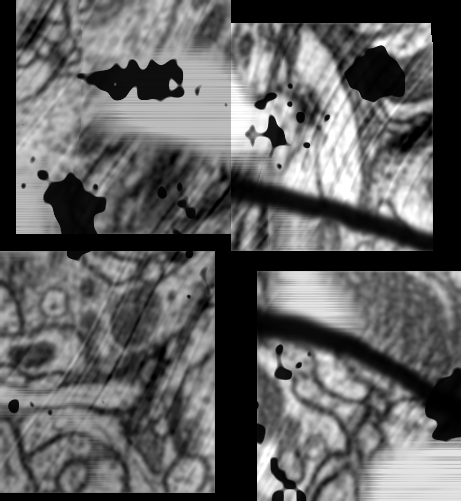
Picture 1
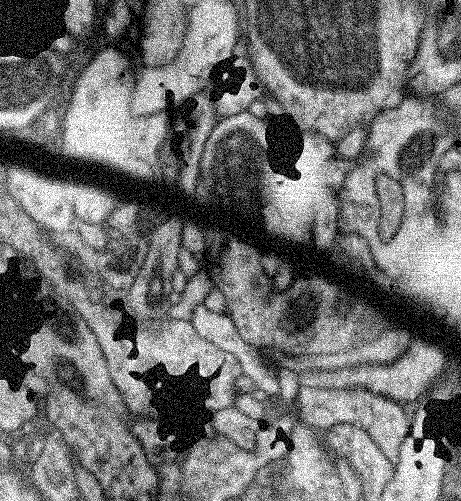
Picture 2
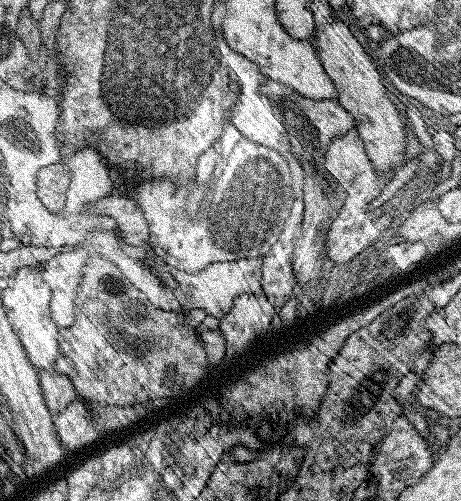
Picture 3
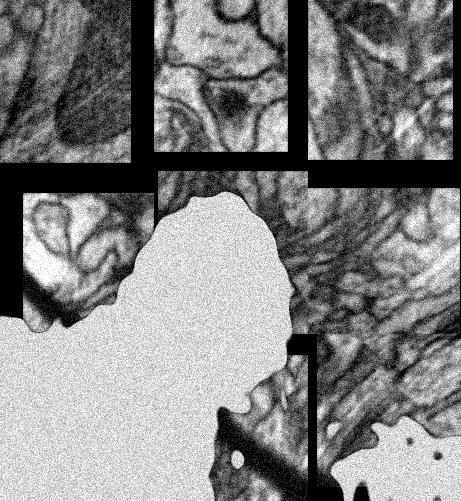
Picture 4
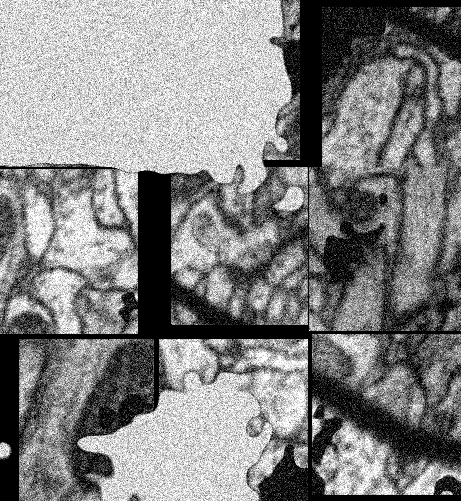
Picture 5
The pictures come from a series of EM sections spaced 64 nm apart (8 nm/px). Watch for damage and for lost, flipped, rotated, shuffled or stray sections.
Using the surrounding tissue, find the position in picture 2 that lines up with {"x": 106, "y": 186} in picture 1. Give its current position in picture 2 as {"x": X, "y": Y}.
{"x": 125, "y": 468}

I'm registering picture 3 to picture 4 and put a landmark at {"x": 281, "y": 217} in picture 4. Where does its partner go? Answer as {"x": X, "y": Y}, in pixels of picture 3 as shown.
{"x": 323, "y": 253}

